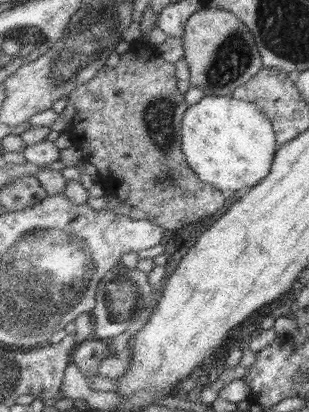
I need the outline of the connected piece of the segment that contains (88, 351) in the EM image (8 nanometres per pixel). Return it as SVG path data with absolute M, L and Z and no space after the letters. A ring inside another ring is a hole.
M90 336L74 345L70 361L74 363L74 366L78 368L84 377L95 376L100 362L105 357L113 355L108 345L109 341Z

